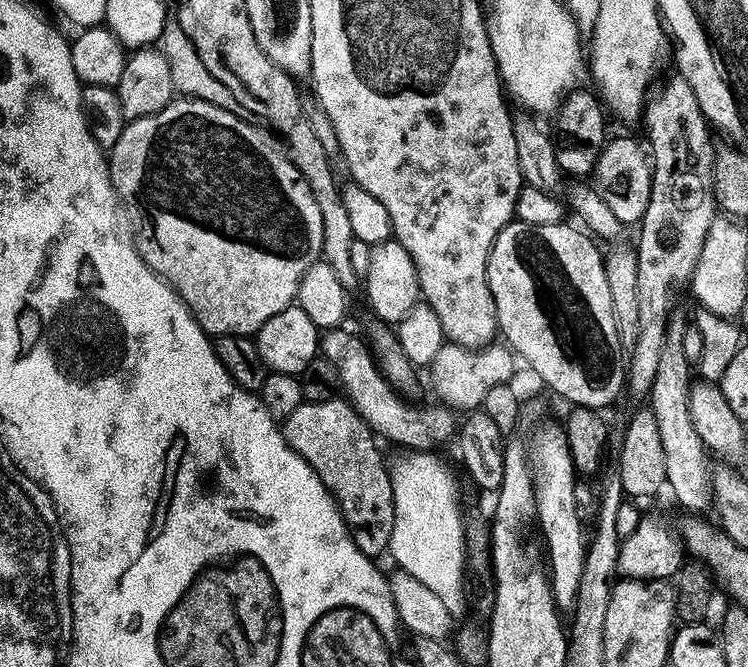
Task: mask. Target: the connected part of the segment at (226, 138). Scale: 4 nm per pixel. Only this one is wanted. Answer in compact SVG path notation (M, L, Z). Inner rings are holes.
M176 98L158 114L127 121L122 130L122 138L114 142L106 156L117 201L122 205L127 223L128 220L132 223L131 235L134 237L136 253L144 259L145 266L151 272L155 272L165 284L175 290L201 328L213 337L255 334L267 320L274 318L274 314L286 310L295 301L302 274L310 270L315 260L321 259L322 214L318 210L318 202L314 202L314 194L310 194L306 178L302 178L302 174L292 165L287 155L279 147L276 149L262 133L264 132L259 127L248 125L229 110L219 109L210 102Z

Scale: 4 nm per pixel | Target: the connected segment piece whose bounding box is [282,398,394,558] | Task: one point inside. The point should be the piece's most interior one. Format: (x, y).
(340, 447)

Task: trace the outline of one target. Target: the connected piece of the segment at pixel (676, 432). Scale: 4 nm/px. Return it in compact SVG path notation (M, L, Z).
M673 310L666 326L666 346L662 346L662 359L658 361L658 374L654 374L654 386L650 393L650 407L658 422L658 434L662 434L662 454L666 454L667 487L672 488L676 500L689 513L704 514L712 504L712 482L708 472L710 453L705 448L694 422L690 422L688 406L688 368L690 361L682 350L682 338L689 325L680 310Z

